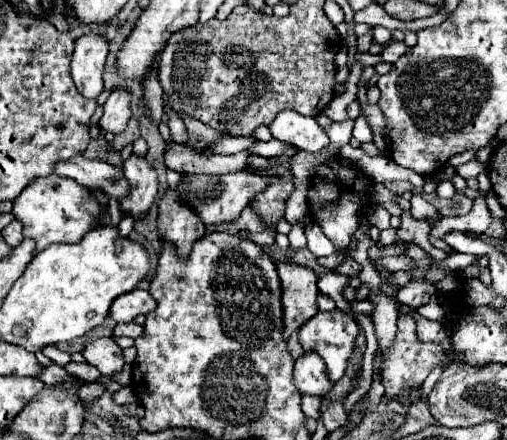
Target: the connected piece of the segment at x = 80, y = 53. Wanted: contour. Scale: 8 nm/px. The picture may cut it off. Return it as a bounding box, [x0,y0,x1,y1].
[71,34,109,98]

